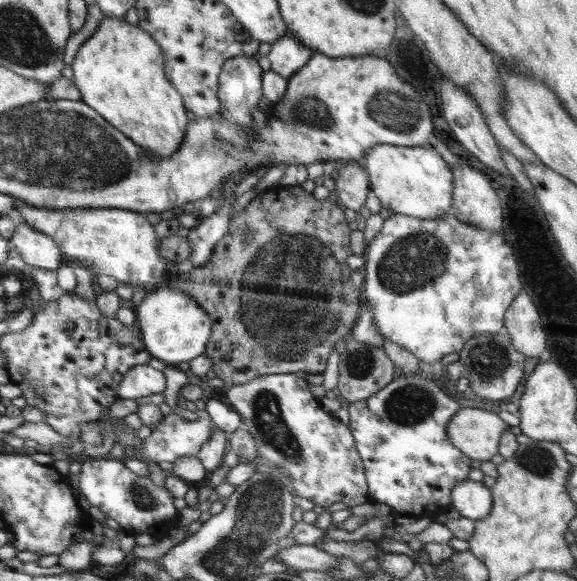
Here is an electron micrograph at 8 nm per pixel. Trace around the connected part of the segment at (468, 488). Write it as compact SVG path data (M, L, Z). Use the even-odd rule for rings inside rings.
M461 481L452 488L451 504L461 516L475 520L484 519L493 504L491 488L479 481Z

